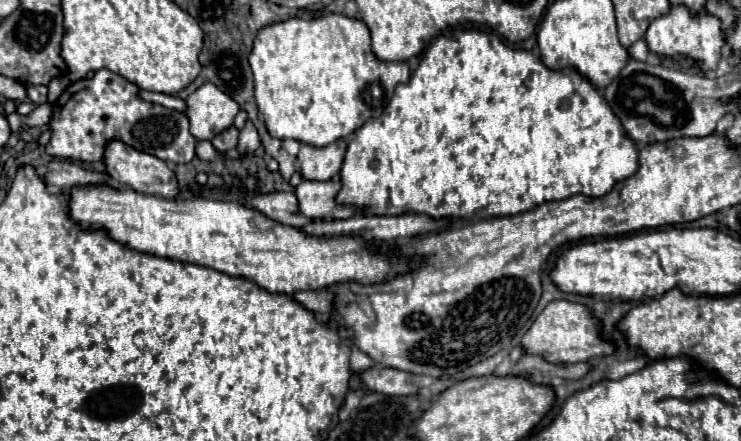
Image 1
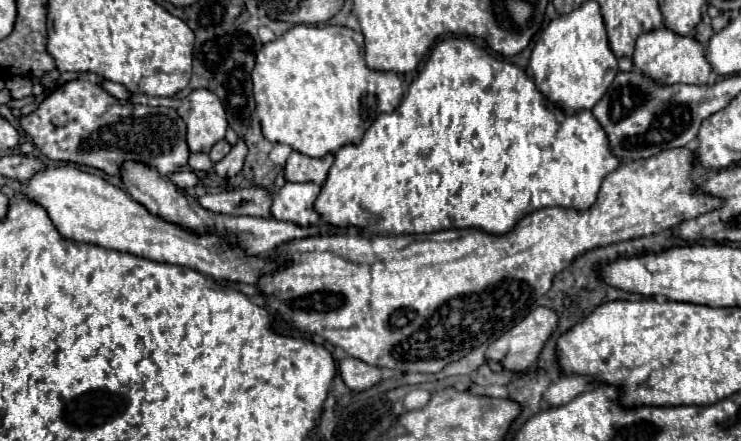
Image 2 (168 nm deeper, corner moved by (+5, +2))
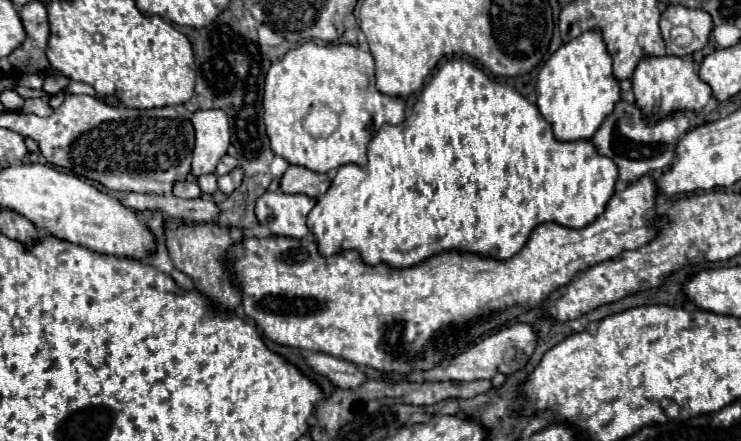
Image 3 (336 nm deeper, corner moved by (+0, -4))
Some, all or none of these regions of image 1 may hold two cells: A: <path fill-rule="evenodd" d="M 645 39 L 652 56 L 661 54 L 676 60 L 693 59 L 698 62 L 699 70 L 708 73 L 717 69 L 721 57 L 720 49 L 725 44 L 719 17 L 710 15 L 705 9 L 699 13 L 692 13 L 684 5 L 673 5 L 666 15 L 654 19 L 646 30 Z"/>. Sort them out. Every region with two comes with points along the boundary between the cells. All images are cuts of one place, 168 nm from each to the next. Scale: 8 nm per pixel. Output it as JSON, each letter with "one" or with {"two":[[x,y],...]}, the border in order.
{"A":"one"}

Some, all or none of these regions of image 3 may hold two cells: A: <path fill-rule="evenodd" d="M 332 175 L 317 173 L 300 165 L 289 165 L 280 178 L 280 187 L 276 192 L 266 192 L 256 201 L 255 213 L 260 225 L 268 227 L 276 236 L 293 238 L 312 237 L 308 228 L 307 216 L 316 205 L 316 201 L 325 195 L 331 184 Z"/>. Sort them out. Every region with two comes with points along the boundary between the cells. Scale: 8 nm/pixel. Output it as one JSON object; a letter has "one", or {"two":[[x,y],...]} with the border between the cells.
{"A":{"two":[[279,190],[291,193],[305,193],[317,199]]}}

